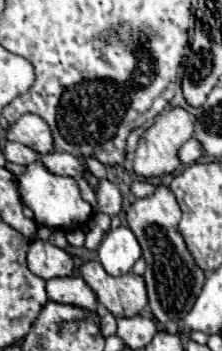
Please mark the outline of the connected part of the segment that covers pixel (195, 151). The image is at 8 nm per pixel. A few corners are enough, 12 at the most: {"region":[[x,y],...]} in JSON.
{"region":[[195,138],[179,148],[181,162],[195,162],[203,156]]}

